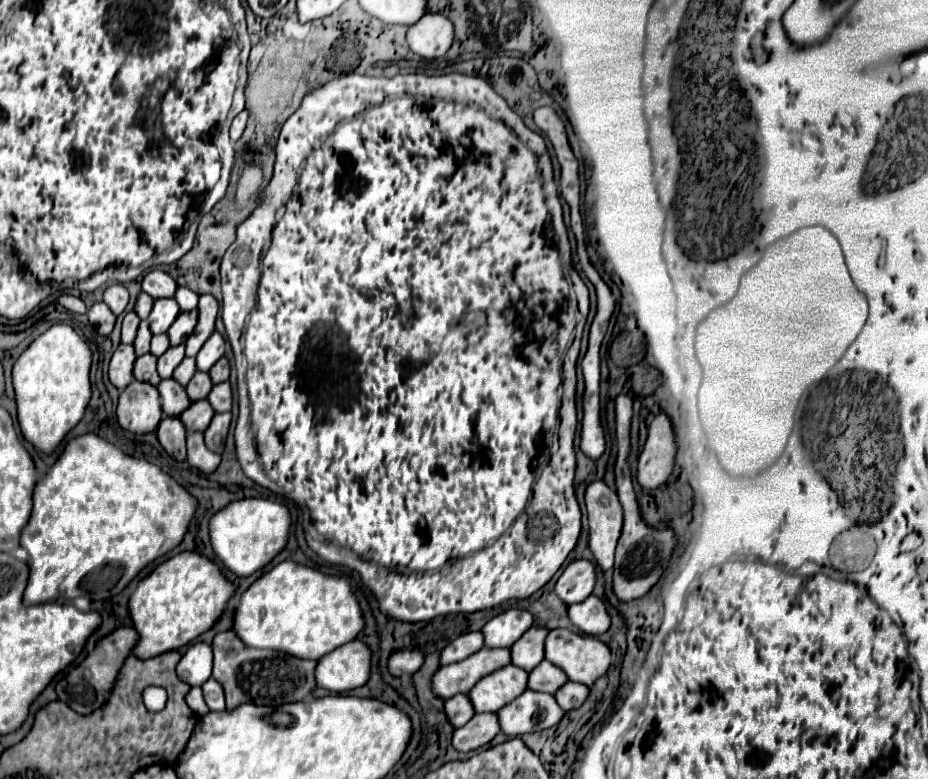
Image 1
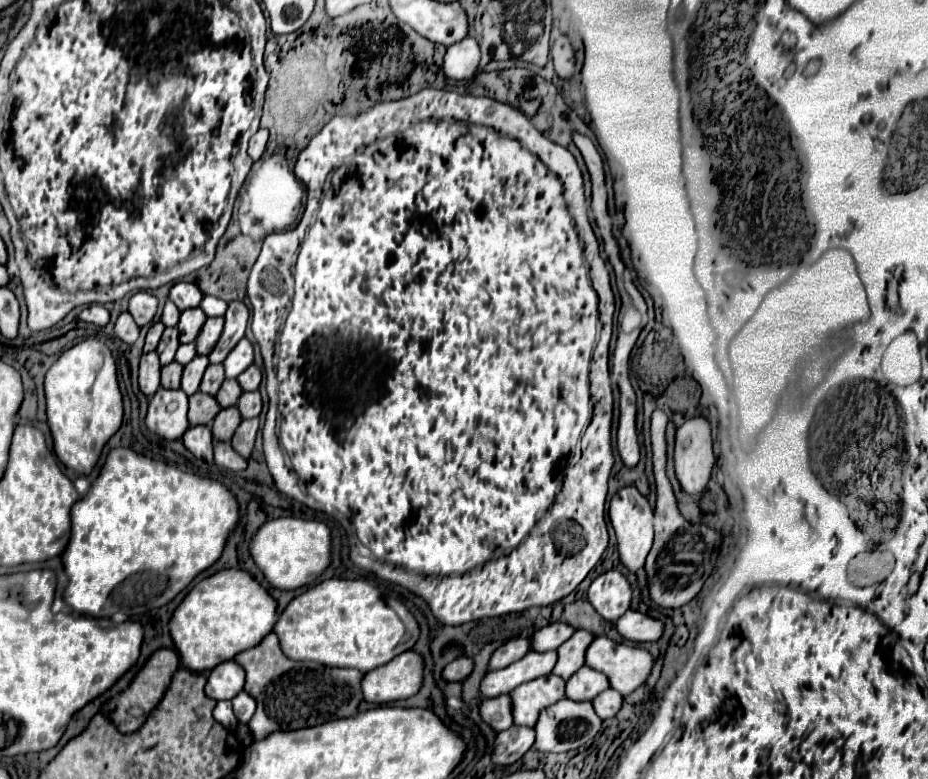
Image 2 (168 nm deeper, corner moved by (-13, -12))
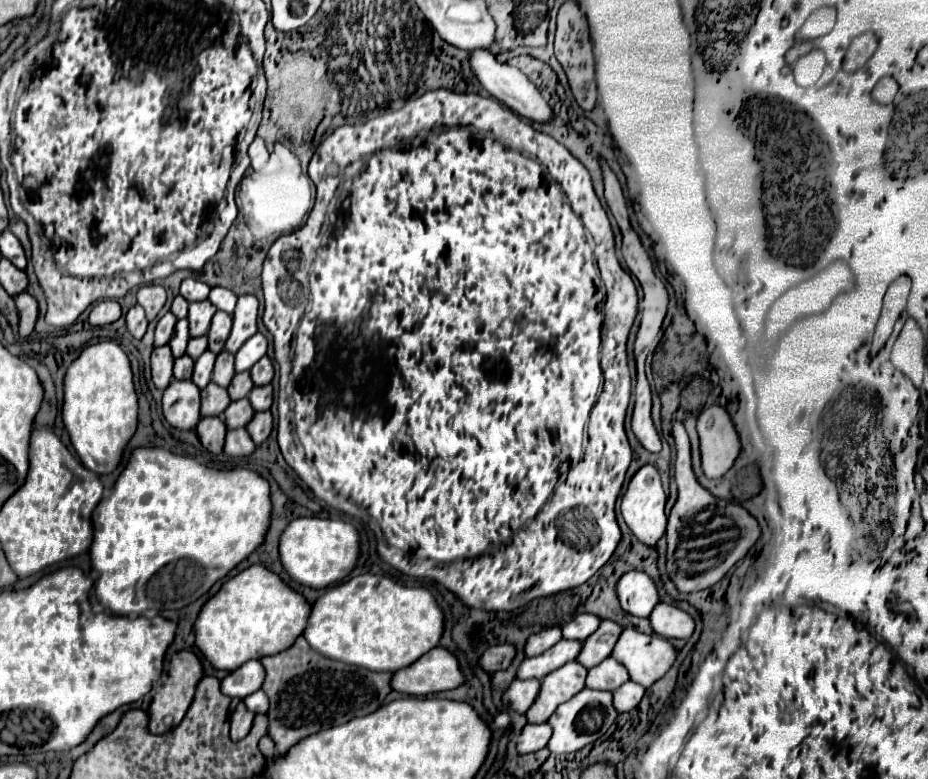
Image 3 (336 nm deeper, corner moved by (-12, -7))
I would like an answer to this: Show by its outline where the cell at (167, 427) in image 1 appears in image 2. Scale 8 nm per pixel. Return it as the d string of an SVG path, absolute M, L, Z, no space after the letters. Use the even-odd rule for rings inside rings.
M193 426L183 434L183 446L197 458L213 462L213 436L209 426Z

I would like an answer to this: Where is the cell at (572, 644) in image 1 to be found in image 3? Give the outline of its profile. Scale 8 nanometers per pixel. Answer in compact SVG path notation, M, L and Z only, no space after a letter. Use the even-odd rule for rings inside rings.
M626 629L612 651L612 657L628 669L632 681L644 687L662 679L676 661L676 655L678 649L668 639L636 629Z

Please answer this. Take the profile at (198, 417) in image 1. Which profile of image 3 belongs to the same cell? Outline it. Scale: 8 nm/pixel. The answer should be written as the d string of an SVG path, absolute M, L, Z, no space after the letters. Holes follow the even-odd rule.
M248 399L234 401L234 403L224 411L224 421L226 421L228 429L246 427L252 417L254 417L254 409L252 409L252 405L250 405Z

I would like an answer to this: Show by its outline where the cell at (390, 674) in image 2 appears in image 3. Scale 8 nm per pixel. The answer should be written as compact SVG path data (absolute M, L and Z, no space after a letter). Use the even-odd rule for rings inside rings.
M436 647L420 657L410 667L394 673L392 687L406 695L430 695L448 689L456 689L466 683L460 663L454 653L444 647Z

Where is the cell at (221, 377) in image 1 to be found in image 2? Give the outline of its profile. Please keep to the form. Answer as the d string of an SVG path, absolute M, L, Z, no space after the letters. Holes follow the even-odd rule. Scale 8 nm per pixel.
M253 364L253 366L249 366L243 374L237 376L237 382L239 382L239 386L241 386L245 392L247 392L247 390L257 390L259 384L261 384L261 370Z

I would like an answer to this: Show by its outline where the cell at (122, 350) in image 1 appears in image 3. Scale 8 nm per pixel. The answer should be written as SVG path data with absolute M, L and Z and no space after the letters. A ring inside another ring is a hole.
M168 345L164 347L156 347L152 351L152 381L158 389L166 389L170 385L172 379L172 351Z

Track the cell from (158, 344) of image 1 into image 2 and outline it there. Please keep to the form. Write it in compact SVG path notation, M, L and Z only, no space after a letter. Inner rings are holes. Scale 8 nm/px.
M191 342L191 344L181 344L179 348L177 348L177 354L175 354L175 360L179 362L179 364L187 364L187 362L191 362L195 358L195 344Z

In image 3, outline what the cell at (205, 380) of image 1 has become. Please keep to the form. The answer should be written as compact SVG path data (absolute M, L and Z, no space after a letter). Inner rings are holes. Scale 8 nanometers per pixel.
M244 371L244 373L236 373L236 377L232 379L232 383L230 383L230 387L228 387L228 393L230 393L232 401L238 401L238 399L242 399L242 397L248 397L248 393L250 393L252 389L254 389L254 381L252 381L250 373Z

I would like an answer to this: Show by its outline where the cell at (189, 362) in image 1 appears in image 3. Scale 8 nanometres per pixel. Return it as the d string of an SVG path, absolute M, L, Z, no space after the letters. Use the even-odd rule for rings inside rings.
M220 353L218 359L216 359L212 381L216 385L220 385L220 387L228 387L234 375L236 375L236 371L234 371L234 355L232 353Z

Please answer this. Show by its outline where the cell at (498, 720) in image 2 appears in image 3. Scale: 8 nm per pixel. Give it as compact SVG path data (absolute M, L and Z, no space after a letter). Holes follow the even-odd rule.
M516 679L508 691L504 693L504 703L508 703L514 711L526 713L536 699L536 693L540 693L540 681L538 679Z

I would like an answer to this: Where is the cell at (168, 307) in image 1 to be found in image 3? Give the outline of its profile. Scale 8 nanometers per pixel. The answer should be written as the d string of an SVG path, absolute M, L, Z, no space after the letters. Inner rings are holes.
M206 299L206 301L196 301L190 303L190 311L188 311L188 321L190 321L190 335L192 337L200 337L208 333L208 325L214 317L218 309Z

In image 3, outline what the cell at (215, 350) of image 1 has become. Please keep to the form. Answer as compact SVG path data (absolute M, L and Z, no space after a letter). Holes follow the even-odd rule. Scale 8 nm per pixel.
M262 333L250 337L236 353L236 371L248 371L256 361L260 361L268 351L268 339Z

